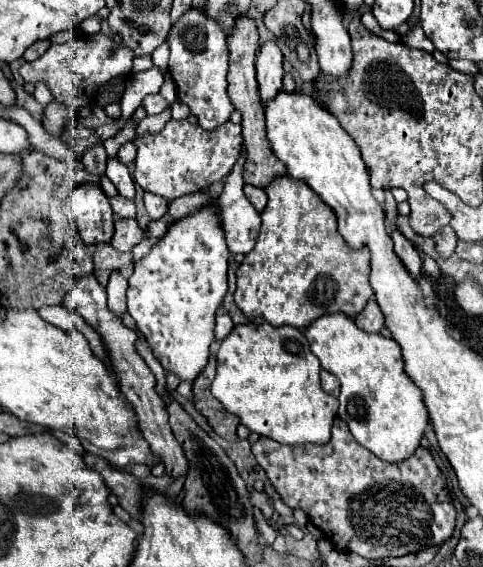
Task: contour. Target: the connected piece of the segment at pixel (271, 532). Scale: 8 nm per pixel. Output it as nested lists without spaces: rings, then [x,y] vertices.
[[[255,507],[255,521],[257,521],[257,527],[259,527],[259,533],[261,533],[261,539],[269,545],[269,547],[273,547],[273,543],[275,543],[275,537],[277,537],[277,531],[263,519],[263,515],[261,515],[261,511]]]

